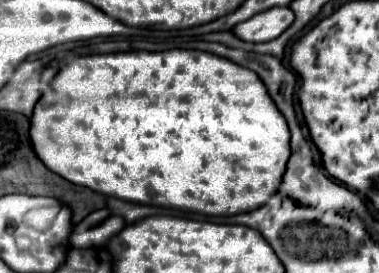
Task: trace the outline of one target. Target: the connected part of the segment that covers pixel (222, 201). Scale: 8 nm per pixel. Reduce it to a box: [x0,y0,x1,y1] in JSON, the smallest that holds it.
[29,50,289,216]

